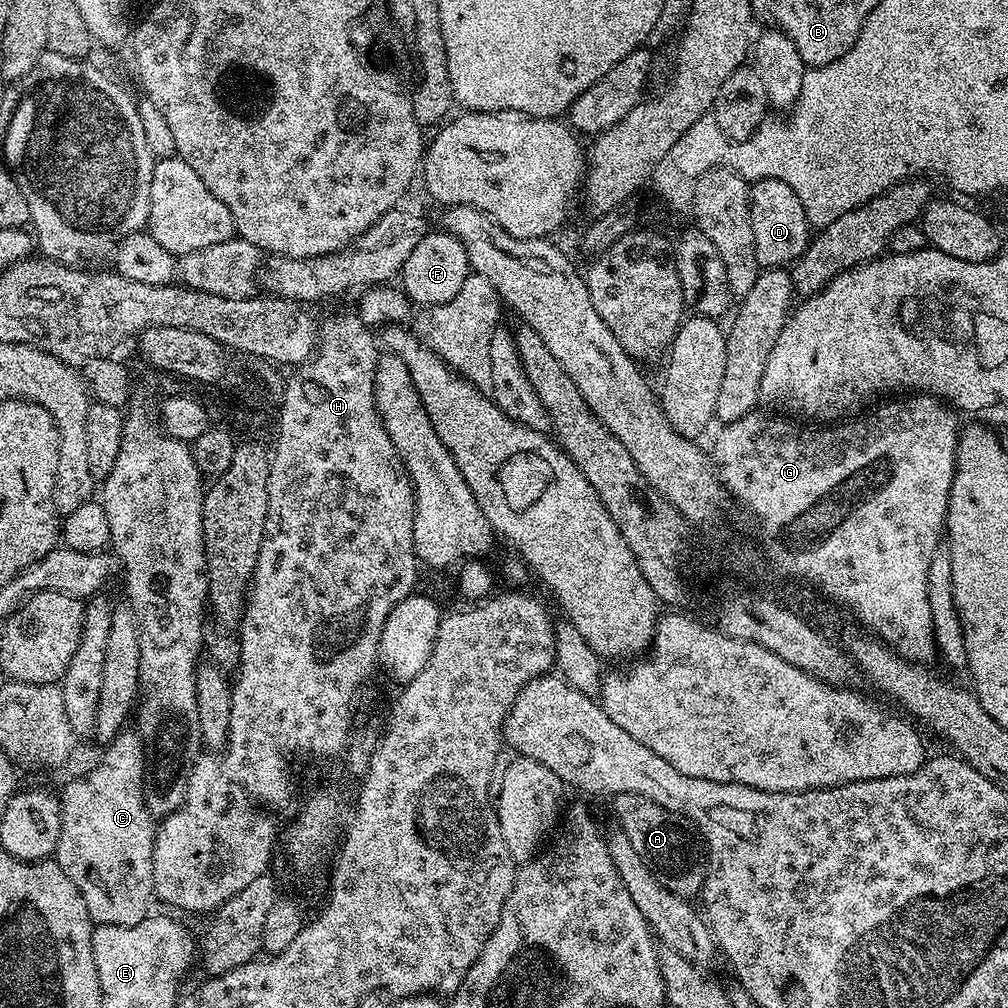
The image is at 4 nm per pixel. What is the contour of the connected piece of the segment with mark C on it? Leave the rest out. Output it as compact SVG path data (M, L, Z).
M121 730L105 748L108 749L101 754L96 768L74 777L64 792L59 793L60 837L54 859L66 878L78 886L93 925L134 926L149 916L151 908L148 907L154 904L152 855L156 849L156 828L154 817L144 801L144 743L139 732Z

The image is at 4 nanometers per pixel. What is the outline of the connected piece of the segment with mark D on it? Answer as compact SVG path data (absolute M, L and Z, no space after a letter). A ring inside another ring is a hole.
M757 180L751 185L750 218L754 230L754 254L758 254L761 269L791 266L808 248L810 225L798 194L781 180Z

